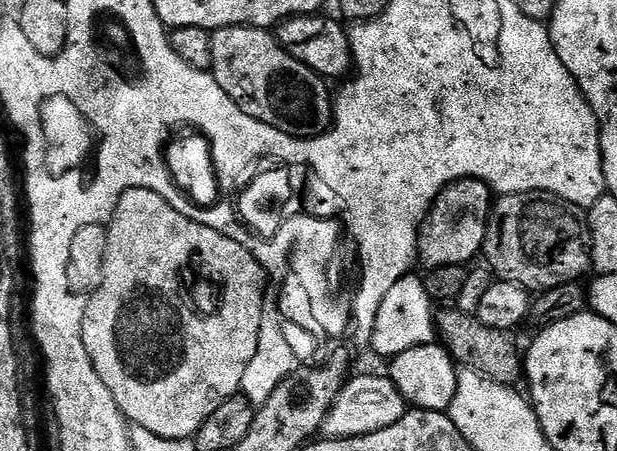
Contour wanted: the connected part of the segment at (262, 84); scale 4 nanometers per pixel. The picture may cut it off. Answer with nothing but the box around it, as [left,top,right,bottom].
[211,24,333,140]

